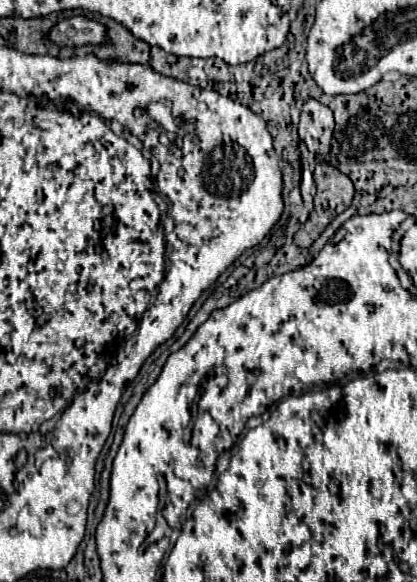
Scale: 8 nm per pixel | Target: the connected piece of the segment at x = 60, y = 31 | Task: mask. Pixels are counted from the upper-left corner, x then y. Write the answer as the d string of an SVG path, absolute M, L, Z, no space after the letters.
M75 16L69 20L61 20L49 38L55 44L65 46L81 46L81 44L101 44L105 42L105 28L99 22L87 20L83 16Z

